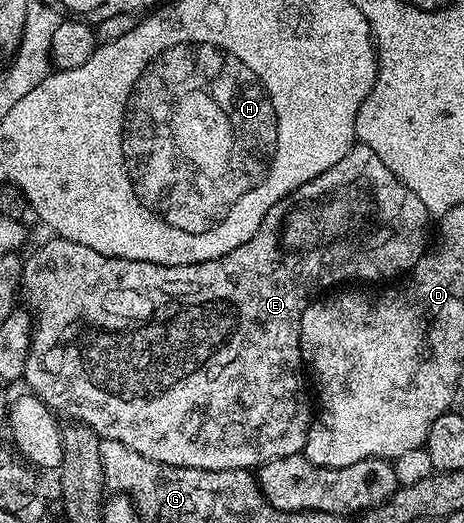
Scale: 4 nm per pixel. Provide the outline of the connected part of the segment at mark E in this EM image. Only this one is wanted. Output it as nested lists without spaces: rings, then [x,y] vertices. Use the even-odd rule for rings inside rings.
[[[357,142],[346,153],[346,157],[338,161],[338,165],[326,169],[326,173],[314,177],[314,181],[302,185],[278,201],[278,205],[274,205],[274,209],[262,217],[258,233],[254,233],[246,245],[238,245],[238,249],[230,249],[230,253],[214,261],[202,261],[194,265],[158,265],[146,261],[130,261],[94,253],[94,249],[86,249],[86,245],[78,245],[74,241],[48,237],[52,239],[46,240],[22,263],[22,295],[23,298],[24,295],[28,298],[29,305],[36,310],[32,340],[24,361],[23,382],[28,382],[27,390],[37,395],[57,416],[65,415],[68,421],[89,427],[101,439],[122,441],[122,445],[142,453],[142,457],[167,467],[243,471],[259,469],[263,463],[278,457],[299,455],[306,445],[308,428],[314,418],[314,403],[309,388],[308,391],[304,388],[305,365],[300,353],[302,313],[313,299],[337,285],[347,284],[344,283],[347,279],[365,279],[368,283],[379,284],[381,281],[392,281],[407,275],[424,256],[430,239],[428,222],[430,216],[426,205],[422,205],[422,201],[418,201],[418,197],[414,197],[414,193],[410,193],[410,189],[406,189],[406,185],[402,185],[402,181],[398,181],[390,169],[386,169],[386,165],[382,165],[374,149],[370,149],[367,143]]]

